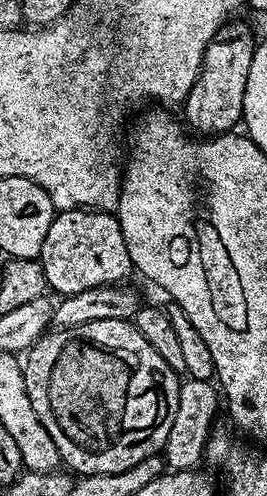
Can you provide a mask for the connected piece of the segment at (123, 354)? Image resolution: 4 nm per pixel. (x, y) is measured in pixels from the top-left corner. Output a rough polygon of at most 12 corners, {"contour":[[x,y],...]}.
{"contour":[[133,320],[55,328],[22,374],[62,465],[165,450],[179,370]]}

